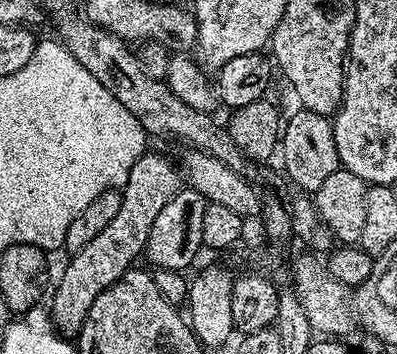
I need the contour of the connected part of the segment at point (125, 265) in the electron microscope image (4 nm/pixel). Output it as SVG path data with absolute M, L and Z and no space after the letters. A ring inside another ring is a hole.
M147 152L140 156L140 160L136 160L136 164L132 164L132 172L128 172L128 180L126 185L121 187L120 193L120 209L116 212L116 216L112 216L112 221L104 227L104 232L100 232L100 236L96 236L96 240L92 240L84 246L84 248L75 251L66 265L66 271L63 279L58 285L53 287L54 299L48 302L48 309L54 319L55 326L67 336L77 335L81 330L82 324L88 314L88 308L92 306L92 300L96 300L96 296L103 290L109 288L117 281L123 273L131 269L135 265L134 262L139 257L143 257L146 241L152 232L152 224L156 224L156 216L160 216L160 211L164 208L164 204L168 204L168 200L172 200L172 196L176 196L179 190L183 189L184 178L178 170L165 158L162 154L153 154Z

